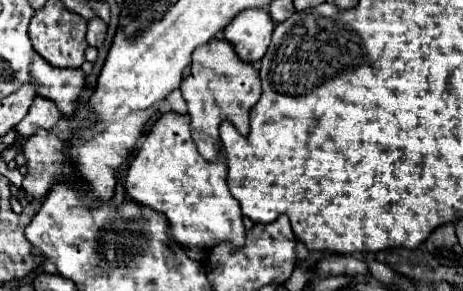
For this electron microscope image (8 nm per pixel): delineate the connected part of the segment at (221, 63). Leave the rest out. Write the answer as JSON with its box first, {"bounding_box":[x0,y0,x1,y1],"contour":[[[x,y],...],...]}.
{"bounding_box":[180,39,260,161],"contour":[[[212,39],[210,43],[194,49],[192,71],[190,77],[182,81],[180,91],[188,105],[192,137],[198,145],[198,151],[206,157],[206,161],[216,161],[222,153],[218,133],[222,121],[230,121],[240,135],[248,135],[248,115],[260,99],[260,77],[252,65],[238,59],[228,41]]]}

